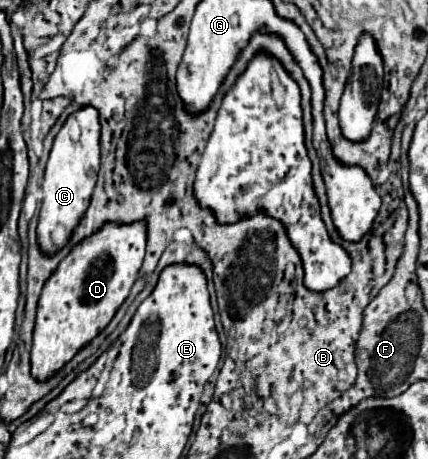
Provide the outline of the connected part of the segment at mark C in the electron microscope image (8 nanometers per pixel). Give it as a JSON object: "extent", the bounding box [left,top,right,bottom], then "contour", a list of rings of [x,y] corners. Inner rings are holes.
{"extent":[38,106,100,254],"contour":[[[84,106],[64,122],[62,130],[54,138],[50,158],[46,164],[46,174],[42,182],[42,208],[38,220],[38,242],[48,254],[54,254],[60,246],[54,240],[54,230],[64,228],[68,234],[76,228],[82,214],[88,208],[92,188],[100,170],[100,118],[94,106]]]}

